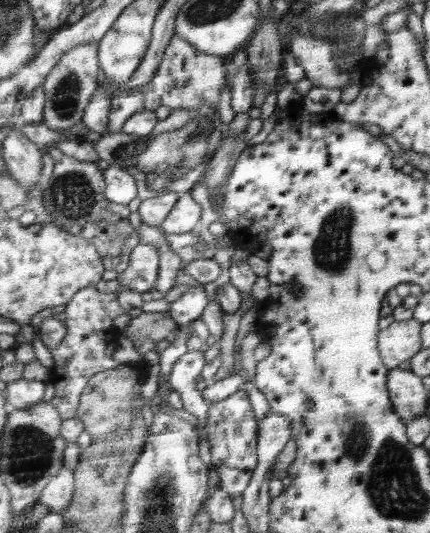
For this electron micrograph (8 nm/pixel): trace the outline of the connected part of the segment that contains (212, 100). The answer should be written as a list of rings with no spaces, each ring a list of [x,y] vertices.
[[[174,32],[169,47],[164,51],[163,60],[155,76],[147,83],[135,87],[135,90],[123,92],[113,100],[111,112],[111,134],[121,132],[125,123],[139,111],[154,111],[160,106],[169,106],[172,109],[188,108],[198,109],[209,106],[219,112],[219,93],[227,79],[227,58],[218,55],[202,54],[189,47],[185,40],[179,39]]]

